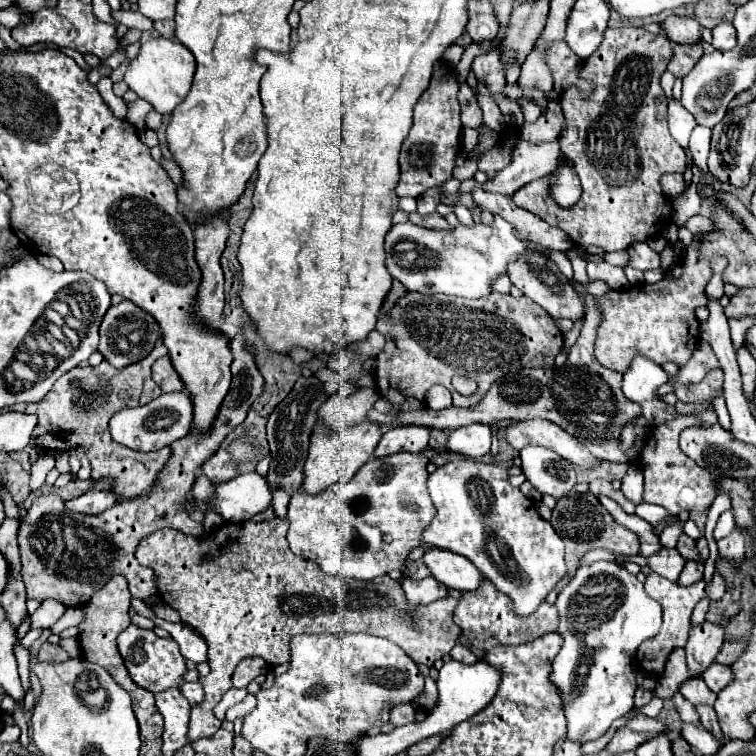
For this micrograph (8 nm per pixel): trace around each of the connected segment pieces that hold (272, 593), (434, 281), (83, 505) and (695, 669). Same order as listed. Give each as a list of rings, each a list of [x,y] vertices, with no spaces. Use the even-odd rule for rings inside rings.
[[[280,518],[268,522],[228,522],[204,540],[180,534],[174,528],[160,528],[146,536],[136,550],[138,562],[154,570],[162,600],[180,614],[184,624],[192,626],[208,642],[210,674],[200,680],[206,698],[202,706],[192,708],[190,742],[220,730],[222,722],[214,718],[212,710],[232,688],[236,664],[248,656],[260,656],[268,666],[284,664],[290,658],[290,640],[300,632],[362,632],[382,636],[396,642],[416,664],[426,666],[432,666],[452,650],[452,644],[440,644],[432,634],[434,618],[450,616],[458,606],[456,598],[418,606],[418,610],[414,610],[418,626],[402,622],[402,618],[398,618],[398,610],[406,606],[402,588],[398,588],[398,594],[374,592],[374,602],[364,600],[364,590],[372,590],[366,588],[366,582],[330,576],[322,572],[318,564],[298,558],[288,548],[286,532],[288,522]],[[376,596],[380,596],[380,602],[376,602]]]
[[[494,216],[492,226],[456,226],[454,230],[428,230],[412,222],[394,224],[386,234],[386,268],[410,292],[482,298],[490,294],[490,282],[506,272],[508,262],[518,260],[526,244],[514,236],[514,228]]]
[[[86,492],[78,498],[72,498],[66,502],[66,508],[72,512],[84,512],[84,514],[100,514],[114,506],[116,496],[112,492]]]
[[[702,622],[690,630],[684,650],[692,676],[700,676],[714,662],[714,656],[720,652],[724,638],[724,628],[712,622]]]

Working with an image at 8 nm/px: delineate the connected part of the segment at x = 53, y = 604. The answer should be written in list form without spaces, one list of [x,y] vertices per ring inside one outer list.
[[[44,600],[42,606],[30,616],[30,629],[46,629],[50,624],[54,624],[62,614],[67,606],[58,600]]]

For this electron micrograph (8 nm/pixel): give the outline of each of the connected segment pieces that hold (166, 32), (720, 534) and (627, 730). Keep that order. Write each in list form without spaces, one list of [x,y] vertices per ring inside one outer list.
[[[160,20],[154,22],[154,30],[164,38],[174,38],[174,22],[172,20]]]
[[[725,511],[723,512],[716,524],[715,530],[713,532],[713,536],[716,541],[728,536],[736,526],[734,515],[732,511]]]
[[[636,716],[614,734],[614,738],[606,746],[606,750],[614,752],[614,754],[636,750],[638,746],[642,746],[642,742],[648,742],[650,738],[654,738],[662,732],[666,732],[666,726],[662,722],[658,722],[656,718]]]

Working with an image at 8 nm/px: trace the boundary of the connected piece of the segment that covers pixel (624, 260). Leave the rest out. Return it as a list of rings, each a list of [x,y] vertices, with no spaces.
[[[626,250],[611,252],[606,253],[604,259],[614,266],[625,267],[629,263],[629,254]]]

